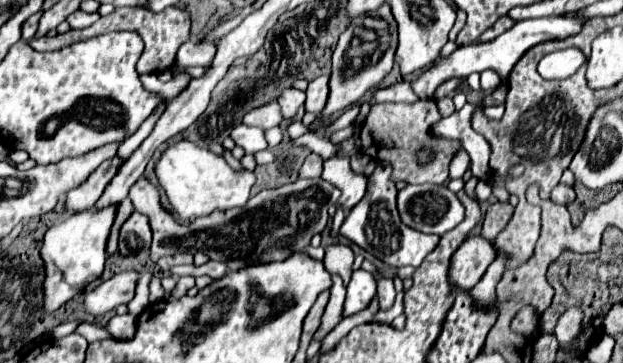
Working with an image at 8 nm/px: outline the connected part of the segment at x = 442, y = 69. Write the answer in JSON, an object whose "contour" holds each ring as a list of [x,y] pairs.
{"contour":[[[543,17],[543,19],[525,19],[525,21],[517,21],[509,31],[505,31],[503,35],[499,35],[497,39],[489,41],[489,43],[473,43],[473,45],[465,45],[455,49],[451,55],[441,57],[441,61],[437,61],[437,65],[429,67],[427,71],[423,71],[413,83],[413,91],[419,95],[419,99],[433,99],[435,89],[451,79],[451,77],[467,77],[473,71],[481,73],[485,69],[493,69],[501,75],[501,79],[507,79],[511,69],[515,67],[515,63],[521,59],[521,55],[531,49],[537,43],[549,41],[549,39],[563,39],[569,35],[575,35],[581,31],[585,19],[571,19],[571,17]]]}

